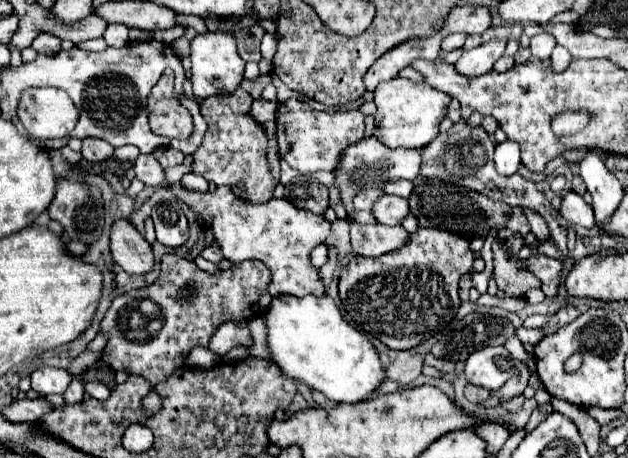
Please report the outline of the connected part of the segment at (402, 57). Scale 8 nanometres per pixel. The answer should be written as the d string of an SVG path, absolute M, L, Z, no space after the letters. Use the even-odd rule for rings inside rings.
M410 40L402 46L396 46L394 50L388 50L370 70L366 72L364 84L366 90L374 92L380 82L392 80L402 68L410 66L412 60L424 58L424 60L436 60L440 50L440 40Z

